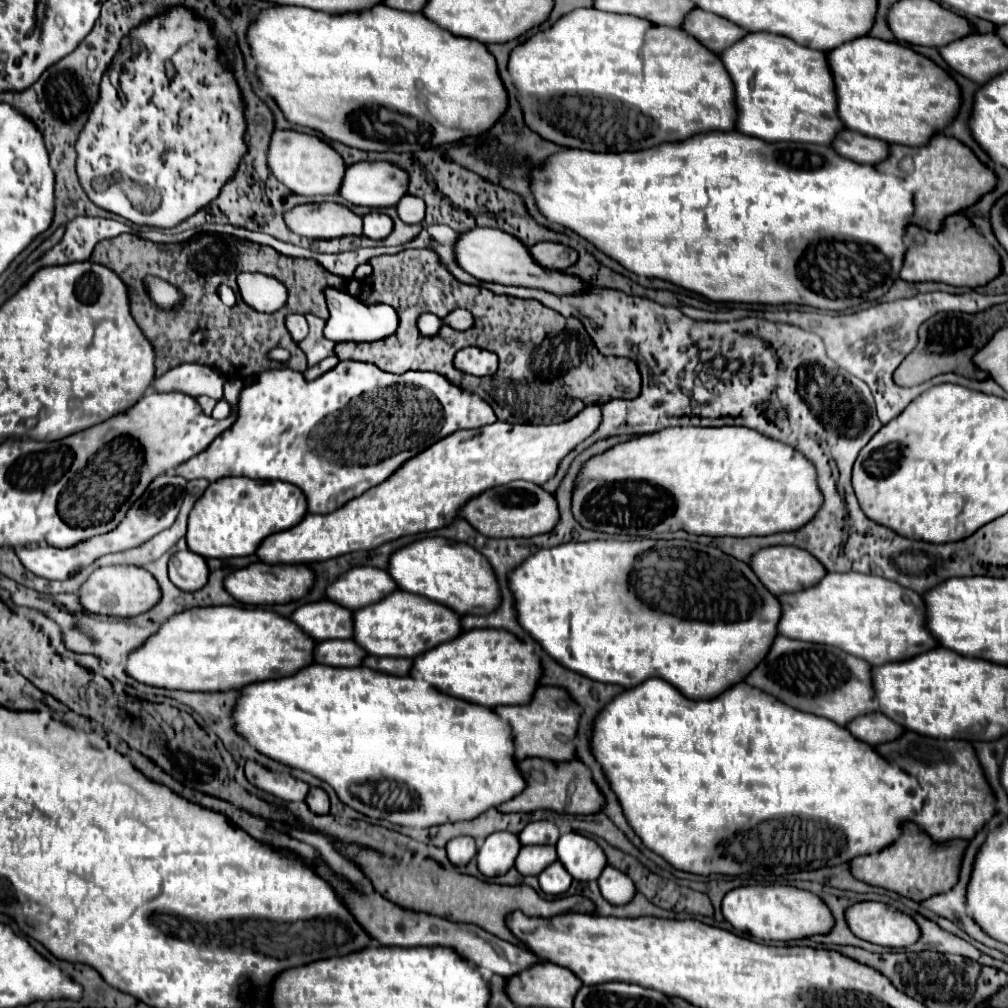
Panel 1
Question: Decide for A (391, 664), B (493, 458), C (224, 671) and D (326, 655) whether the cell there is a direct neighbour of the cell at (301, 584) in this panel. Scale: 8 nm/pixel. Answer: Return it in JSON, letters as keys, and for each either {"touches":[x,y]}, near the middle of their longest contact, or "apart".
{"A":"apart","B":{"touches":[282,564]},"C":{"touches":[257,606]},"D":"apart"}

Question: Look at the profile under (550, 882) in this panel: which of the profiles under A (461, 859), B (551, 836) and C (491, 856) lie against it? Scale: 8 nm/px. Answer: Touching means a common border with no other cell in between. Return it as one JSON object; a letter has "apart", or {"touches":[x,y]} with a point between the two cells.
{"A":"apart","B":"apart","C":"apart"}

